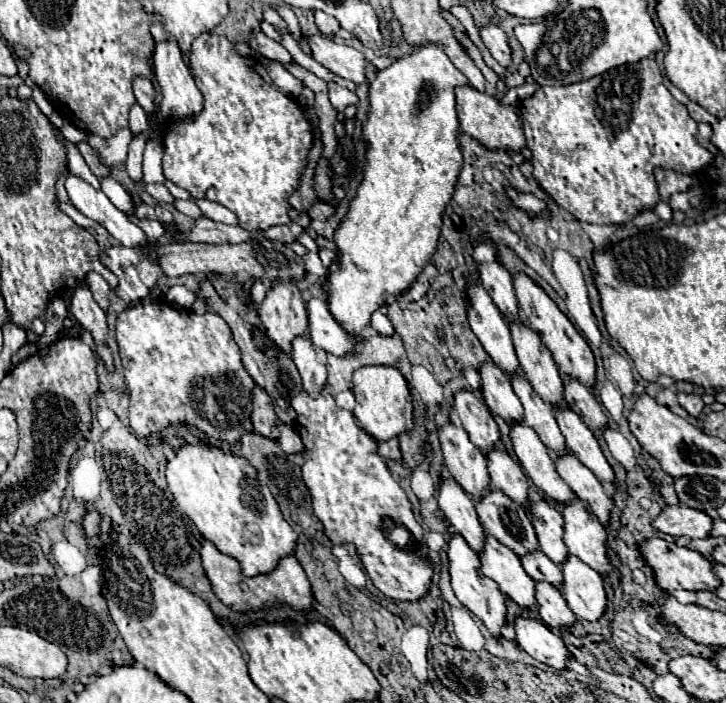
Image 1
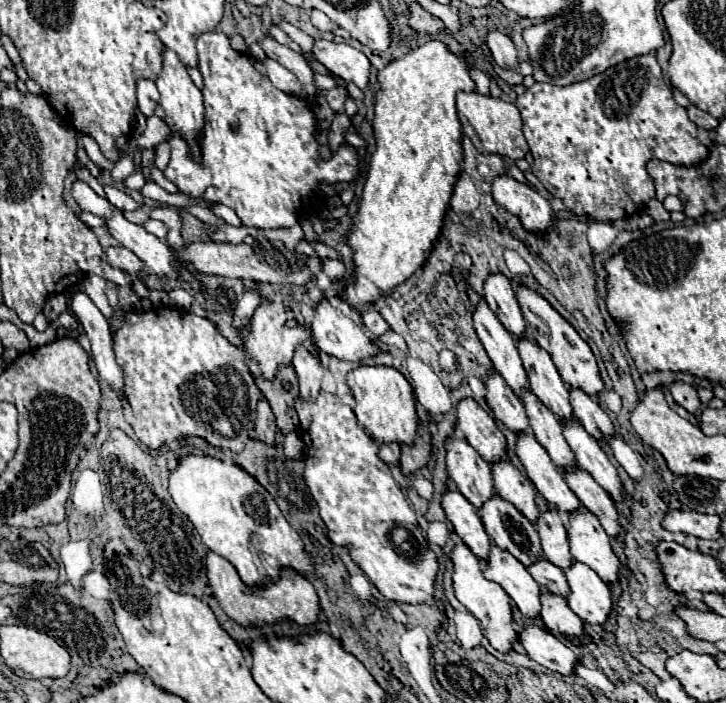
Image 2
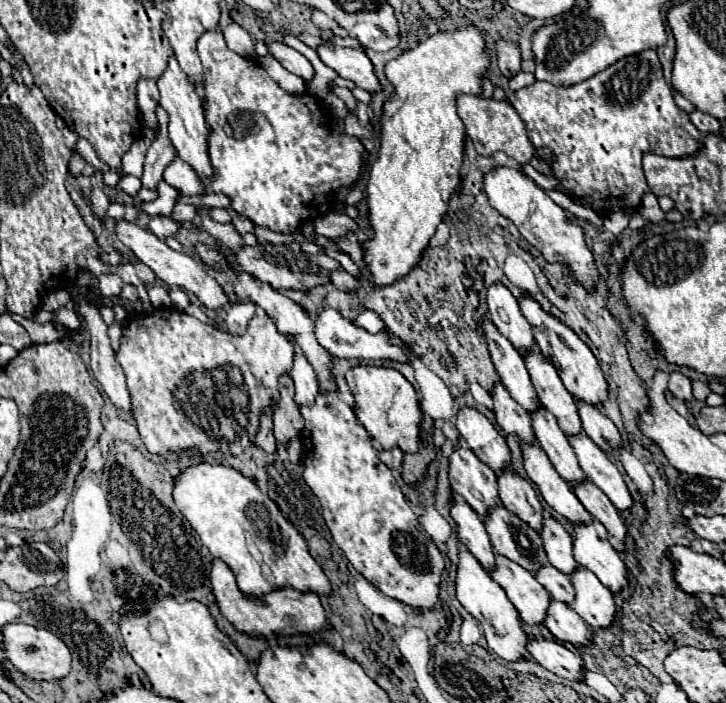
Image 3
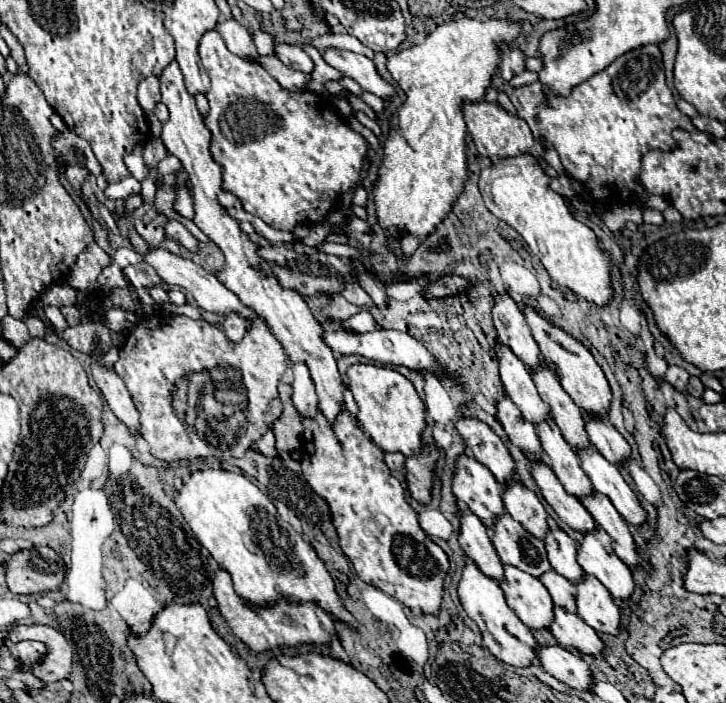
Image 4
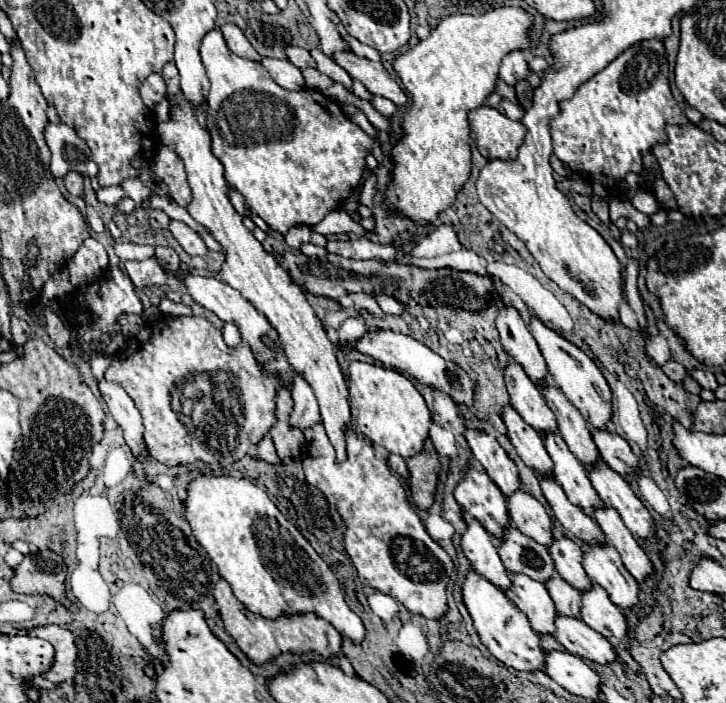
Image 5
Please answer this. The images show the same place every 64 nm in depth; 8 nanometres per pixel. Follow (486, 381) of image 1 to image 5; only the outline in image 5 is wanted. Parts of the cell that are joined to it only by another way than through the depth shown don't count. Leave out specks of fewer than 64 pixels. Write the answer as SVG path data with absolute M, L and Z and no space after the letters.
M512 406L502 408L502 420L506 424L508 438L518 450L524 464L536 470L536 474L552 474L552 460L544 448L540 434L530 424L526 424Z

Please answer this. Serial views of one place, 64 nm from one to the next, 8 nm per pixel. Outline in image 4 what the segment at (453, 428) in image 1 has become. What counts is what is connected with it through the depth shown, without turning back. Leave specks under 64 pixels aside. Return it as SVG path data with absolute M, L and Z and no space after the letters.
M460 454L456 458L452 492L458 500L466 502L466 506L486 526L492 526L494 520L504 512L500 498L502 484L498 484L494 474L470 454Z

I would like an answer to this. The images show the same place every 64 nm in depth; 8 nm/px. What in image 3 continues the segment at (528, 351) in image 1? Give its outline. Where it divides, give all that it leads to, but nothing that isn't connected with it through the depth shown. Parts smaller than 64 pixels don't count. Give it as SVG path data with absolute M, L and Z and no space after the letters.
M536 348L530 352L524 352L524 364L530 372L530 378L536 388L540 404L556 416L562 432L566 432L566 434L580 432L582 424L578 418L576 402L574 402L572 394L564 388L552 362Z

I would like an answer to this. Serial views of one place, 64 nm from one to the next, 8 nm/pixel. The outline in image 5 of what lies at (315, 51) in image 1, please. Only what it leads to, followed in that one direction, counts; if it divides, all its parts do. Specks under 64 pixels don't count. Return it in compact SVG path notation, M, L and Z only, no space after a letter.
M336 52L334 62L338 66L342 66L352 78L360 80L366 90L370 94L376 96L384 96L388 100L392 100L394 104L406 104L406 94L402 92L402 88L384 72L382 64L372 62L368 58L360 58L352 52Z

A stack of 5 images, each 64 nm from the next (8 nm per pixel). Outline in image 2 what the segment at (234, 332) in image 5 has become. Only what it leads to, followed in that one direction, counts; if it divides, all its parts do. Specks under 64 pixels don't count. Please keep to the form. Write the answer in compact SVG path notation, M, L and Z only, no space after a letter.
M256 286L256 288L248 288L236 302L236 308L234 308L234 326L242 328L246 326L246 322L252 318L254 310L260 306L262 302L262 290Z

